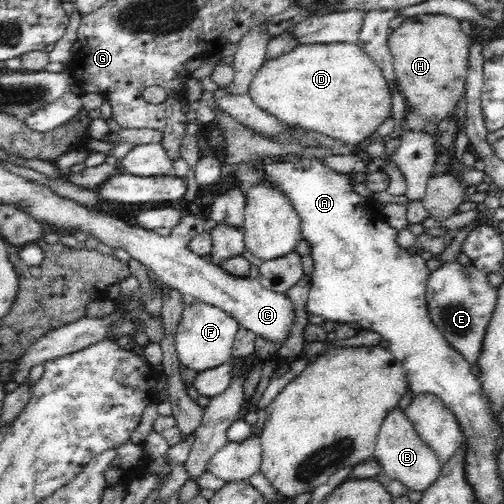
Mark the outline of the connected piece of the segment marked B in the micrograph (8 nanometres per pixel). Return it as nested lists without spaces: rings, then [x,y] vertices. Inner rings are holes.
[[[399,407],[387,412],[380,425],[373,458],[380,463],[381,470],[388,476],[404,483],[408,490],[425,491],[438,478],[441,471],[436,453],[418,436],[412,421]]]

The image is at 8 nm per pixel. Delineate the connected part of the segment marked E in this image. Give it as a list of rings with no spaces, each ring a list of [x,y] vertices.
[[[448,261],[438,270],[431,271],[425,299],[432,323],[448,344],[470,364],[476,364],[497,301],[497,288],[490,284],[487,273],[474,265]]]

